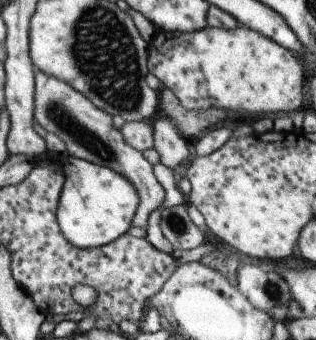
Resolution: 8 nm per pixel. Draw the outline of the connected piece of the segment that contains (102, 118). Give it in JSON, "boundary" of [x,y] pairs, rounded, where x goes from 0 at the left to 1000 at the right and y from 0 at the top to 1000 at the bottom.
{"boundary":[[[108,203],[108,226],[108,356],[127,362],[149,391],[177,391],[212,429],[218,453],[256,459],[301,485],[332,485],[364,509],[383,509],[402,532],[421,532],[446,591],[415,662],[462,676],[472,632],[506,615],[525,576],[522,556],[494,524],[494,491],[453,462],[446,444],[399,421],[386,379],[370,379],[358,368],[361,338],[332,332],[332,321],[307,321],[294,297],[282,297],[244,262],[231,262],[231,250],[212,250],[180,226],[142,221],[117,203]]]}

